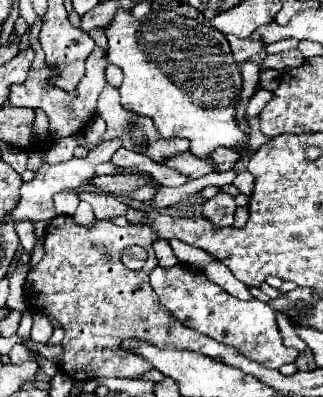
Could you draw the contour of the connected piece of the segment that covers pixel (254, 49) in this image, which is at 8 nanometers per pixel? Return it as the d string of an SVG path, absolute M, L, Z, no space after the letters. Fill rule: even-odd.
M228 35L226 39L230 43L232 55L234 55L238 65L252 59L252 57L256 57L264 49L264 45L260 41L256 41L256 39L236 39L234 35Z

